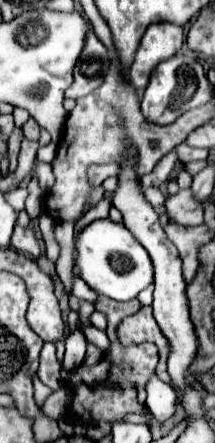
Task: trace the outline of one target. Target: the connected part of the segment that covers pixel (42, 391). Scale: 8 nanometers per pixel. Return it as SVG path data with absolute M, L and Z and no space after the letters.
M39 377L33 379L33 385L35 385L35 403L41 407L41 405L45 403L45 399L47 399L53 391L51 391L47 385L43 385L43 383L39 381Z

